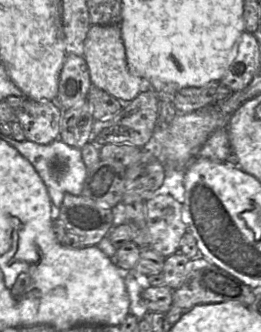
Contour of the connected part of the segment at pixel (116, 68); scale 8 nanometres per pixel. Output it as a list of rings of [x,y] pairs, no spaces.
[[[119,24],[91,25],[85,39],[83,57],[89,68],[92,86],[107,92],[123,103],[135,99],[145,87],[144,80],[134,75],[128,68]]]

